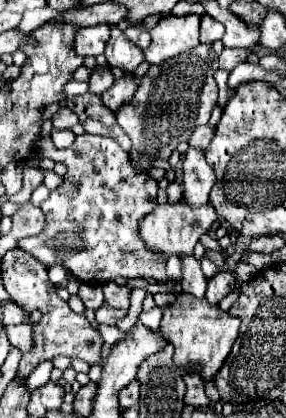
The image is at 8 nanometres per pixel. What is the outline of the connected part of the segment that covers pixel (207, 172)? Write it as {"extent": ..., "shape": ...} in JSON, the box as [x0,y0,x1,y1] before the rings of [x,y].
{"extent":[184,148,216,206],"shape":[[[190,148],[184,158],[184,198],[194,206],[204,206],[208,194],[216,184],[216,174],[208,166],[204,150]]]}

